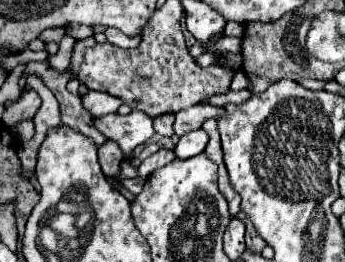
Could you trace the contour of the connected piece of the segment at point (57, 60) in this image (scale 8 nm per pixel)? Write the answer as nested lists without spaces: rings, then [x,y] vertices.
[[[66,34],[66,36],[60,40],[60,50],[58,50],[58,54],[50,56],[48,62],[52,62],[54,68],[64,70],[66,64],[70,64],[70,56],[72,56],[72,46],[74,46],[74,42],[76,42],[76,40],[74,40],[70,34]]]

